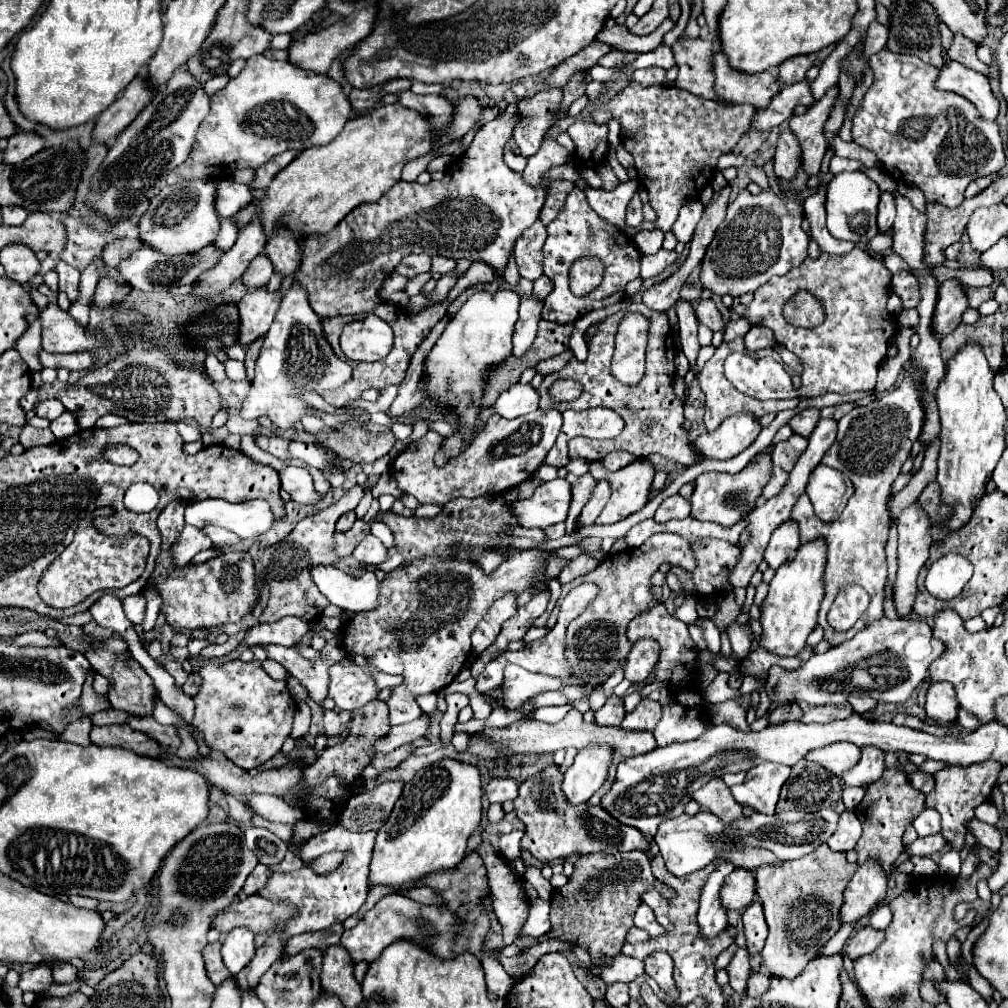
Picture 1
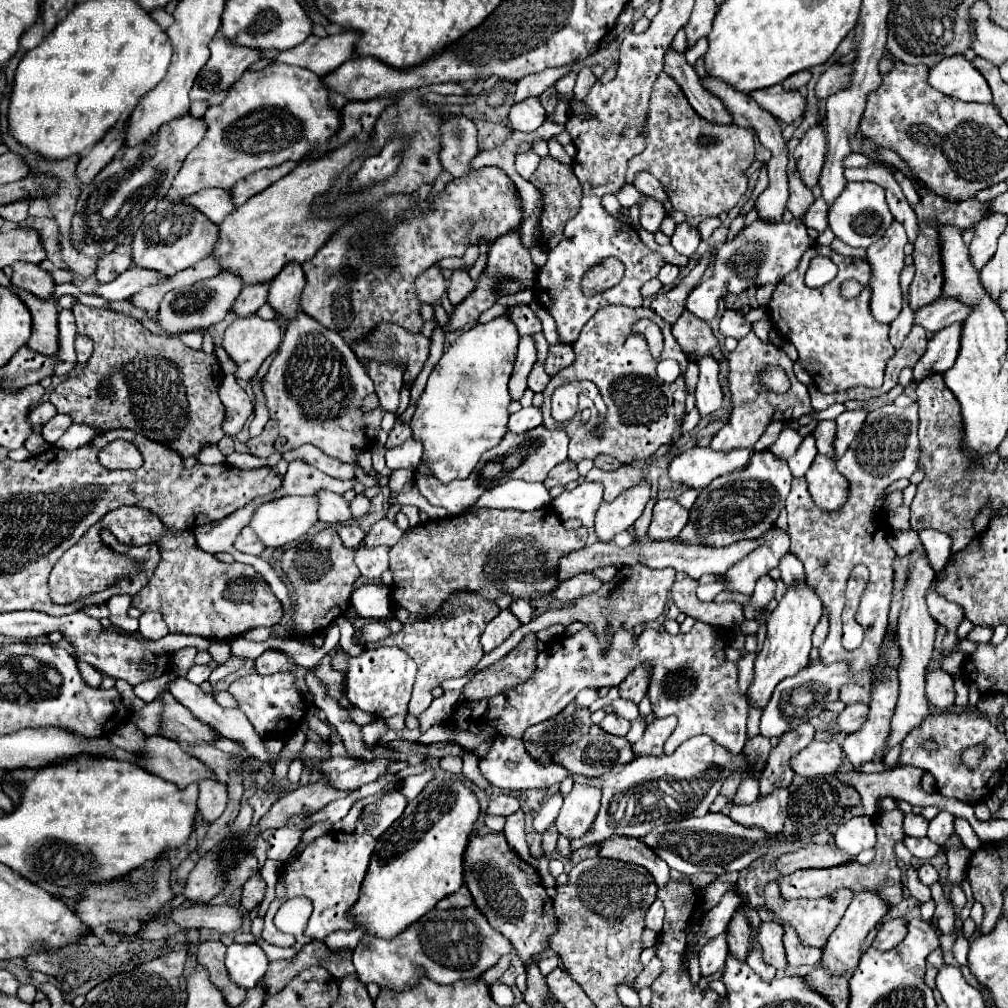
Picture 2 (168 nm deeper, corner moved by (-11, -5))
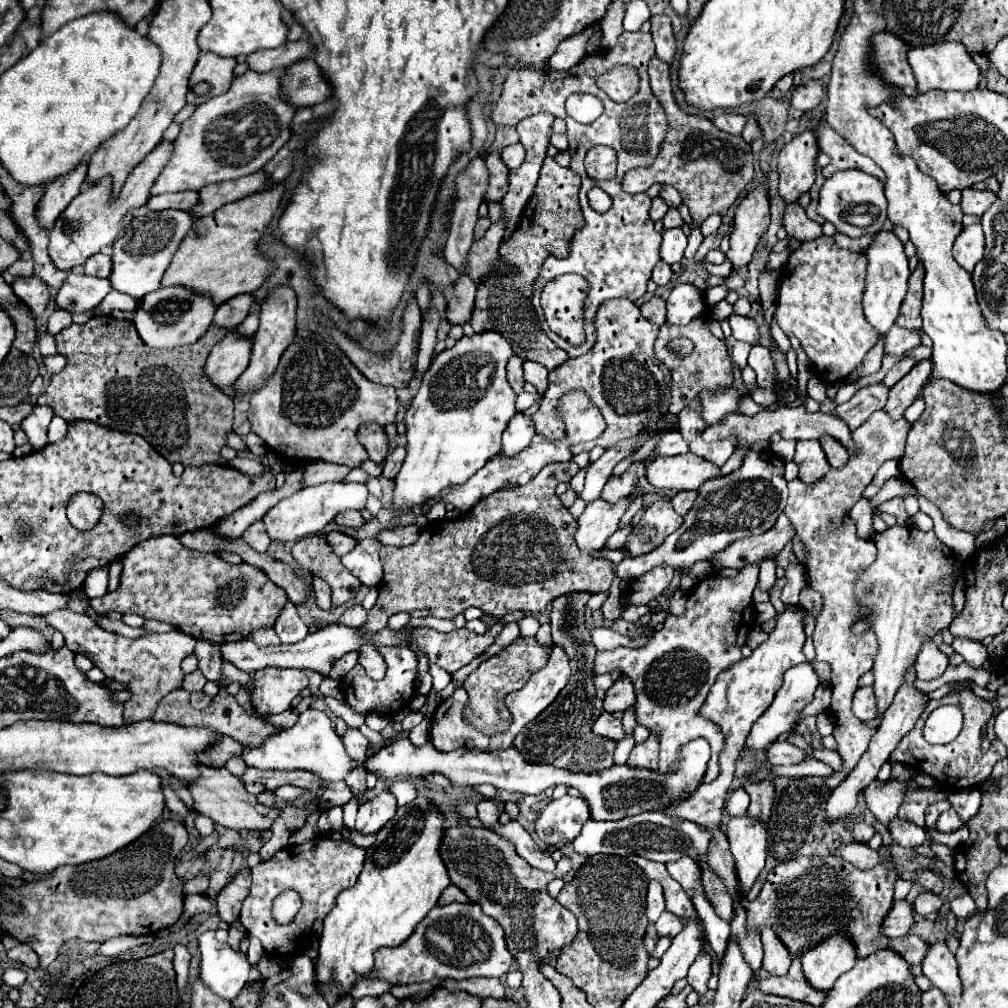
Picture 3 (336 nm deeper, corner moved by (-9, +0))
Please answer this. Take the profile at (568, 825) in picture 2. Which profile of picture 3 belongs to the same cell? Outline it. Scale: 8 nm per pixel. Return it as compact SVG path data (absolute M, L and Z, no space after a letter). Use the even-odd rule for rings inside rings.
M563 796L559 800L551 800L547 808L541 812L537 820L537 836L551 846L561 846L563 842L571 842L583 822L591 818L589 806L579 796Z

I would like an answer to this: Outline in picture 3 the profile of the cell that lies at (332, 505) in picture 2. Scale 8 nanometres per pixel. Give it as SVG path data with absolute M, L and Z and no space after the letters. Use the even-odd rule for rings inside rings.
M347 510L345 514L337 514L335 516L335 524L339 524L339 526L351 526L351 528L359 528L359 526L363 526L363 516L361 516L361 512L359 510Z

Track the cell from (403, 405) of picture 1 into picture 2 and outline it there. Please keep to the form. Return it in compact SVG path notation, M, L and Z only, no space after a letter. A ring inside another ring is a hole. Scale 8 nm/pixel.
M409 405L409 407L401 413L401 417L397 417L397 423L395 423L395 427L393 427L393 431L389 433L389 439L387 439L387 449L405 443L405 441L411 437L411 427L409 427L409 423L411 423L413 411L415 411L415 407Z

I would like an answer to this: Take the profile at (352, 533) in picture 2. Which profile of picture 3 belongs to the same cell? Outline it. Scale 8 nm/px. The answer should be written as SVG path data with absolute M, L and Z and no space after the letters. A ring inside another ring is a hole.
M329 532L329 534L327 534L327 542L331 544L331 548L333 548L333 552L335 552L337 556L347 554L347 552L357 544L355 538L351 538L351 536L343 534L343 532Z

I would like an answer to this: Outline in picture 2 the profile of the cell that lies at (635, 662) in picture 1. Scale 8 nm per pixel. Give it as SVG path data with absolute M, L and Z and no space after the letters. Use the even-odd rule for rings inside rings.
M637 667L637 671L631 671L627 675L627 679L617 687L619 697L639 705L639 701L645 697L645 687L647 685L649 685L649 675L645 675L645 667Z

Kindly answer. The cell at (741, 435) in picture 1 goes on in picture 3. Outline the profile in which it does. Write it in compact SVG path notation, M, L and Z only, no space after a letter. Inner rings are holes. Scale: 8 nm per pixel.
M691 452L671 458L655 458L647 468L649 482L659 490L697 490L707 478L719 474L721 466Z

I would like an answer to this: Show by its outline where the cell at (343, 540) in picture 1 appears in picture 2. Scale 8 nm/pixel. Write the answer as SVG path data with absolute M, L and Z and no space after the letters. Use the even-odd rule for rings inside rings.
M381 519L379 523L375 523L371 527L371 531L367 533L363 545L385 545L385 547L393 547L399 539L403 537L403 531L389 519Z

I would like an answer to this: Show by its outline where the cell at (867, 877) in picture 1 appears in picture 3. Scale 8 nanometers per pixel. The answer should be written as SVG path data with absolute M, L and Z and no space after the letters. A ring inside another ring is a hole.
M829 934L819 946L811 946L801 962L805 978L817 990L831 990L837 978L857 964L855 942L845 934Z

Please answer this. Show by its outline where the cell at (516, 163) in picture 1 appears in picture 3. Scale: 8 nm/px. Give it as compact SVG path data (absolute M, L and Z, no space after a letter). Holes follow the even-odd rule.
M521 142L511 144L511 146L507 146L507 148L501 152L501 158L503 158L505 166L507 166L507 168L511 168L511 170L521 166L523 156L525 156L525 150L523 150L523 144L521 144Z

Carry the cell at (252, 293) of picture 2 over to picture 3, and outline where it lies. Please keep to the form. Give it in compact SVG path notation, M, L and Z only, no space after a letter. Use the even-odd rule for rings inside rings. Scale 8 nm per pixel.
M241 294L239 298L229 298L227 302L217 306L213 324L215 326L223 326L227 330L239 326L245 320L245 316L249 314L253 302L255 302L253 294Z

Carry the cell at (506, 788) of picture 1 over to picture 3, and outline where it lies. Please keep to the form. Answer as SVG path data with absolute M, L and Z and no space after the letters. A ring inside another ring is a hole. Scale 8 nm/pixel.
M481 800L477 804L477 812L479 812L479 820L483 820L485 824L493 824L499 820L499 808L495 800Z

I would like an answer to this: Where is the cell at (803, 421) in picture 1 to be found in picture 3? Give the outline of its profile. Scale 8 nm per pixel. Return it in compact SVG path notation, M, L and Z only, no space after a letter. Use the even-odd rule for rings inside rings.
M823 436L821 440L821 446L827 454L827 460L833 468L841 468L845 462L847 462L847 448L845 446L839 446L839 442L835 442L835 438L827 438Z

